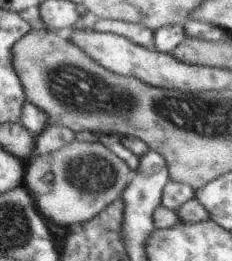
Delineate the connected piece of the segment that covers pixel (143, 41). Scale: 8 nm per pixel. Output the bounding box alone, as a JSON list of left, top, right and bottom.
[91,18,157,49]

